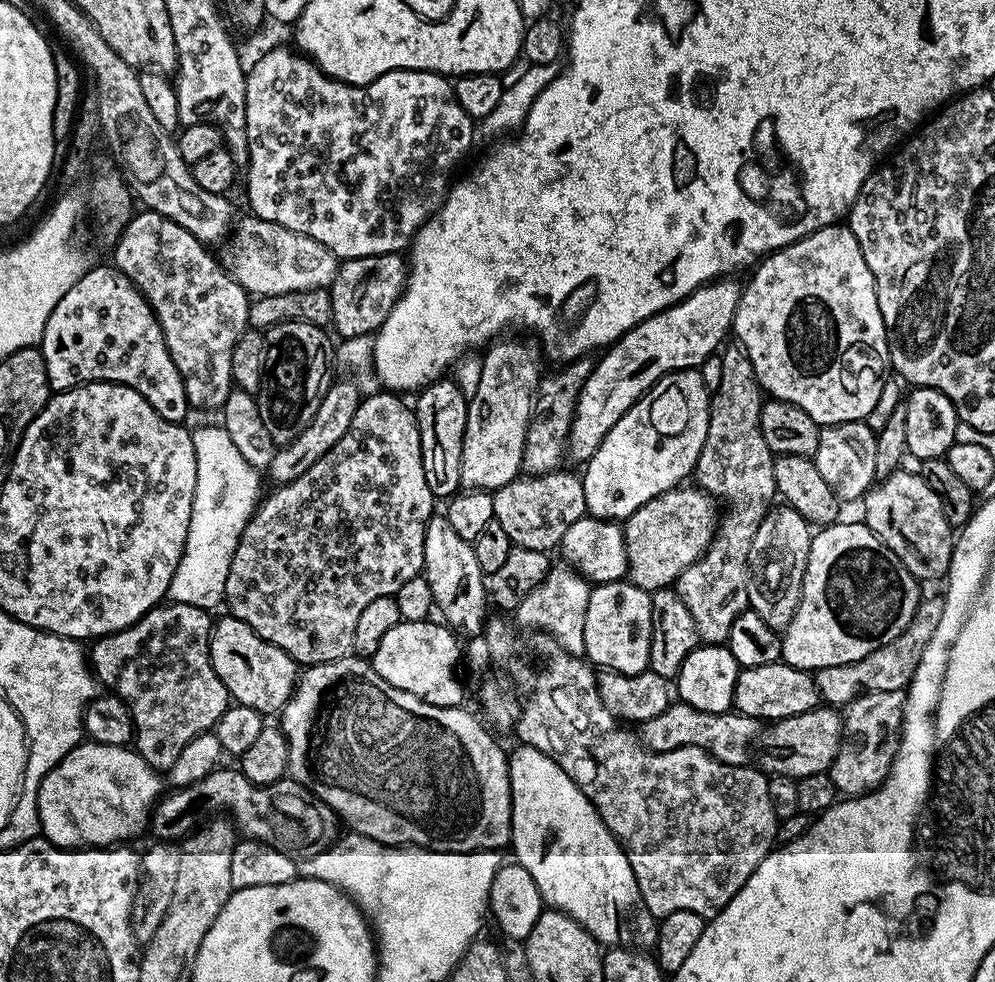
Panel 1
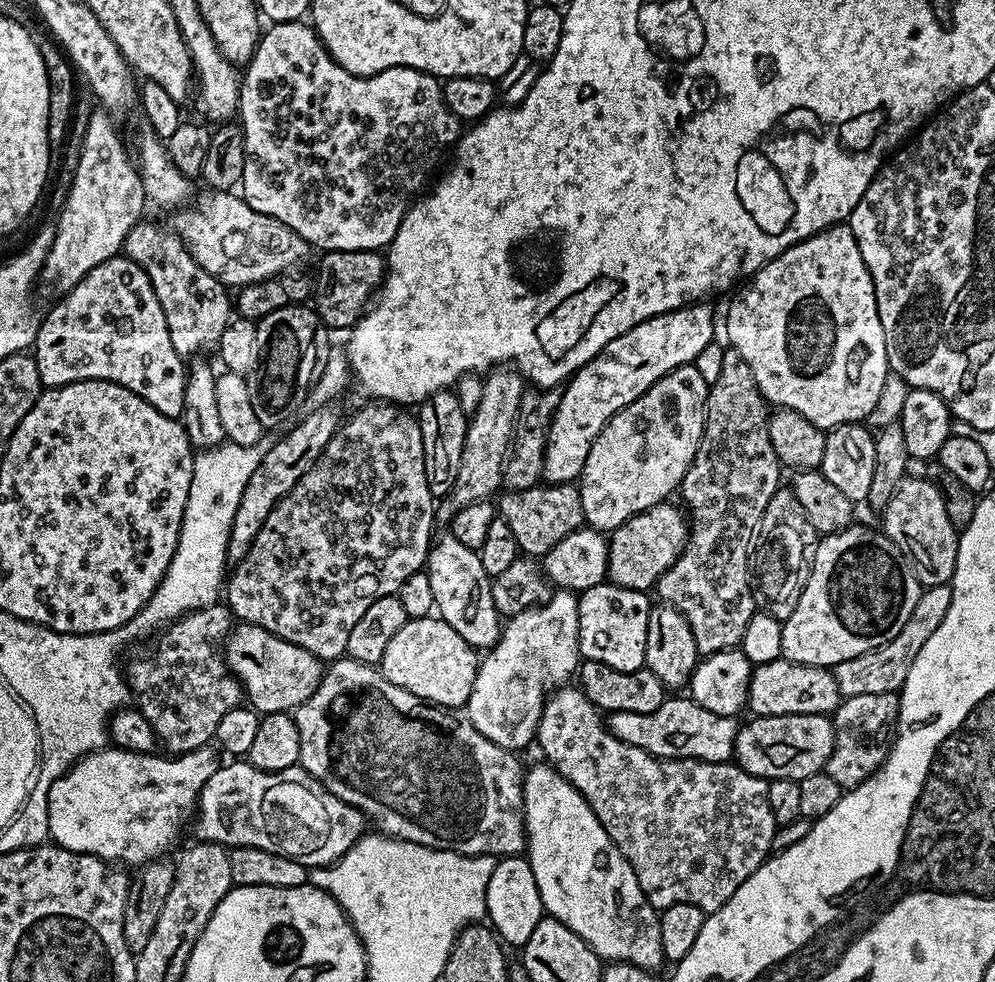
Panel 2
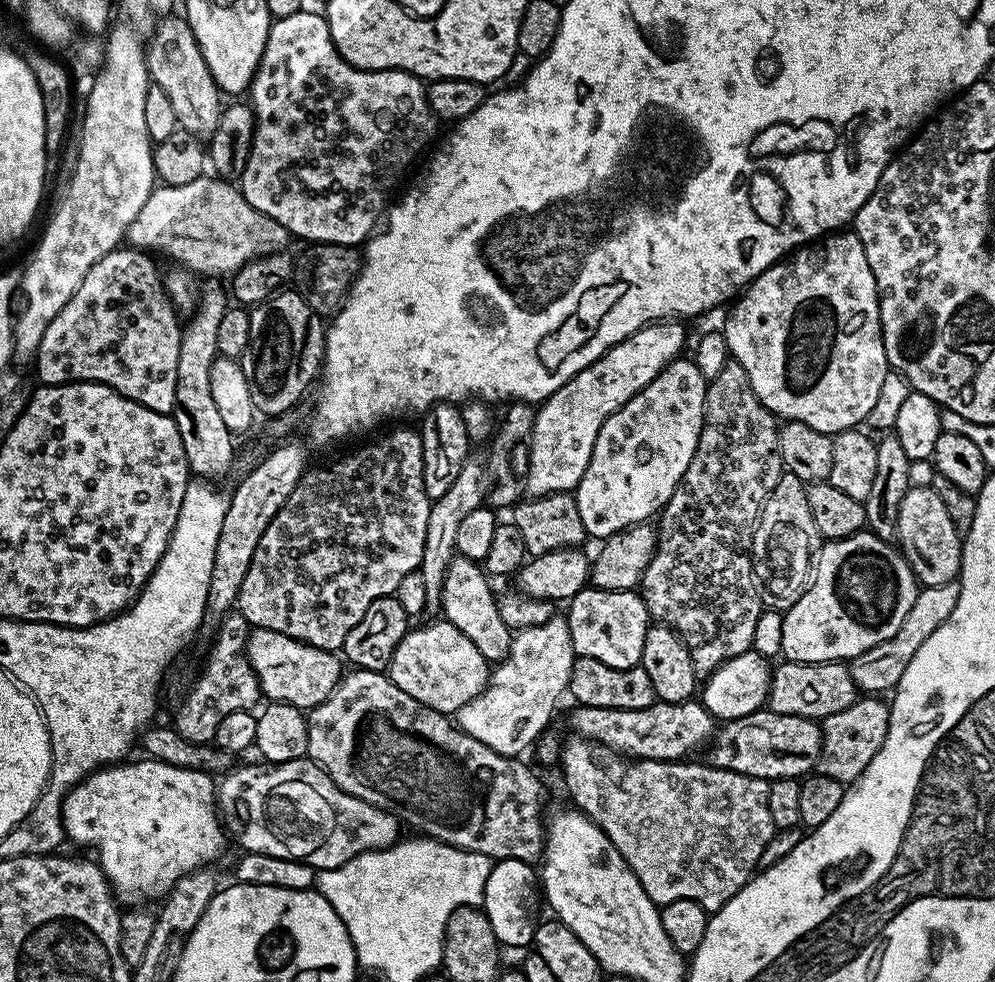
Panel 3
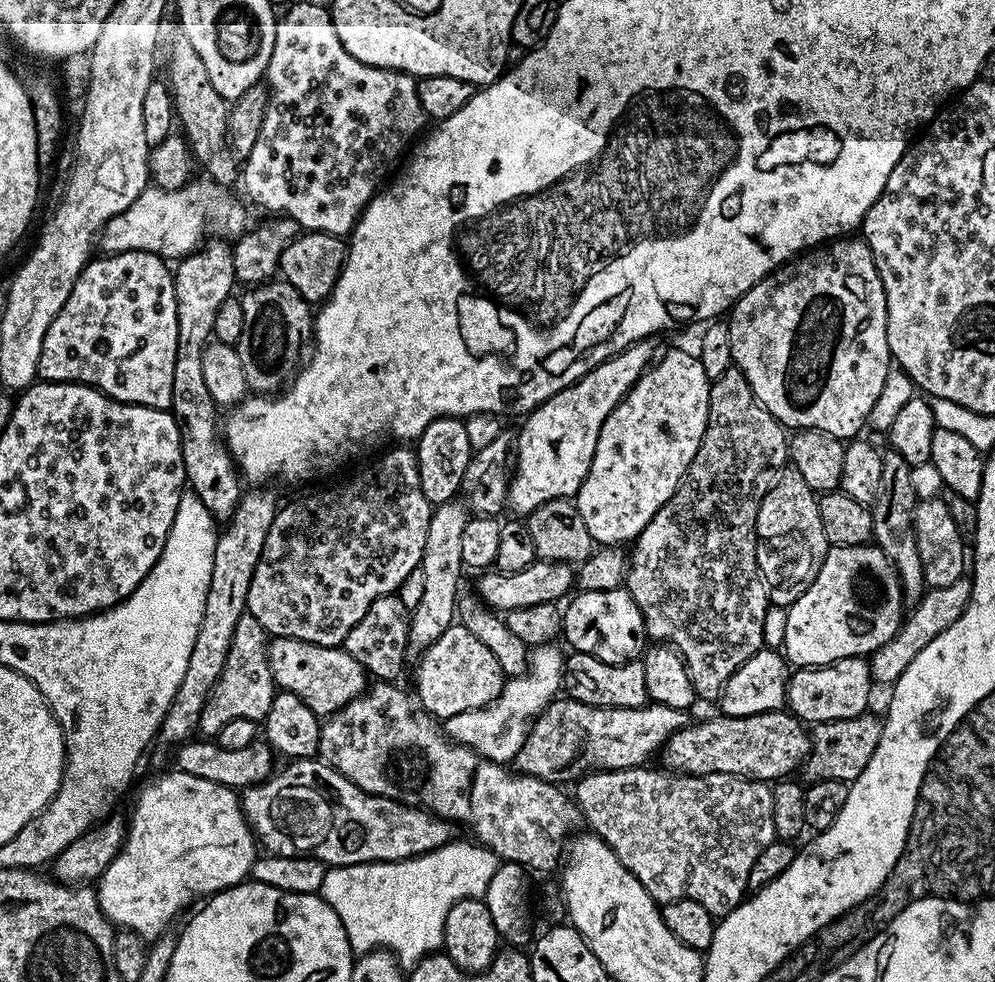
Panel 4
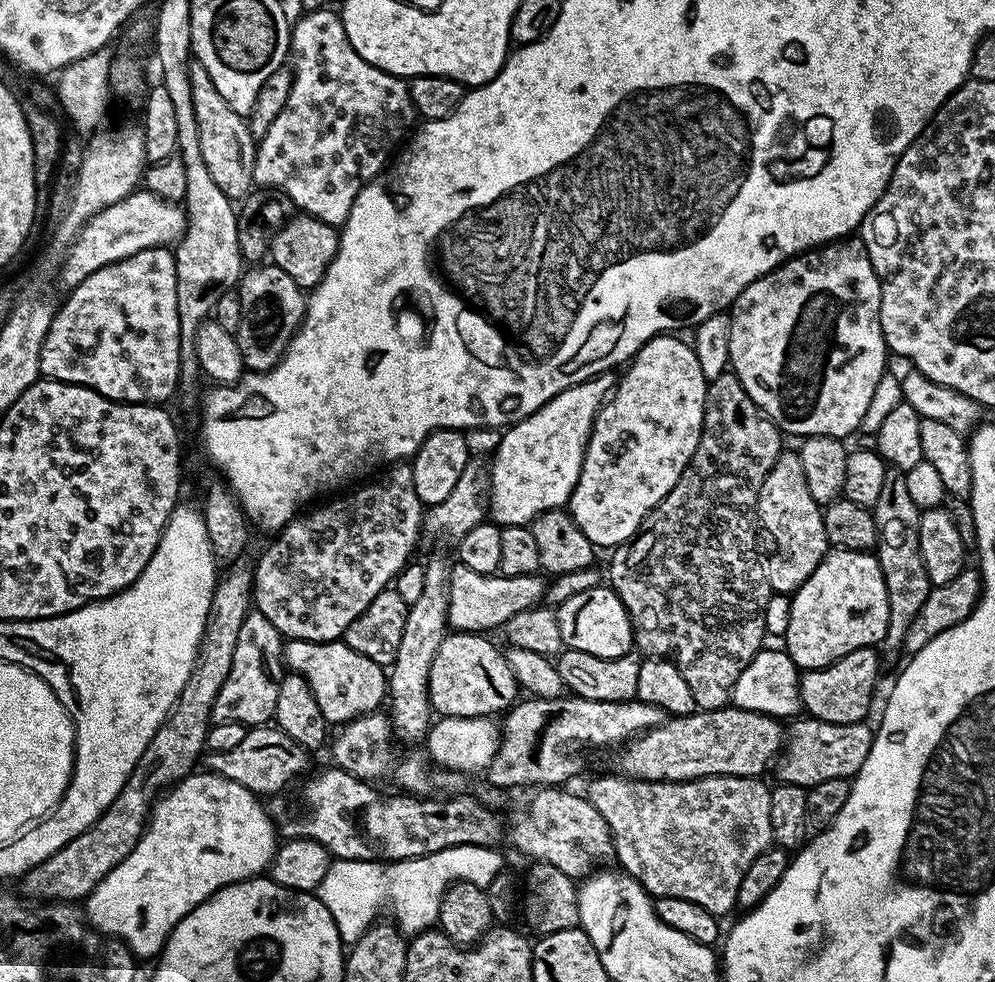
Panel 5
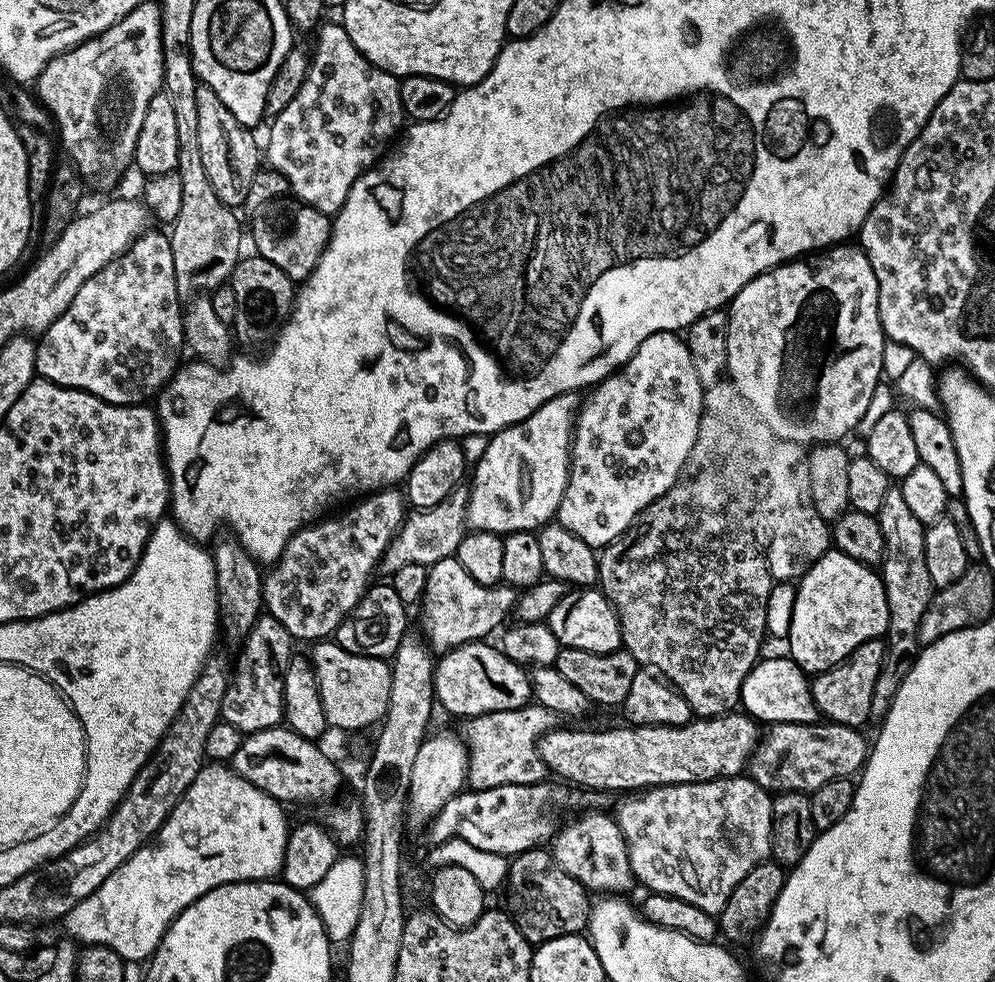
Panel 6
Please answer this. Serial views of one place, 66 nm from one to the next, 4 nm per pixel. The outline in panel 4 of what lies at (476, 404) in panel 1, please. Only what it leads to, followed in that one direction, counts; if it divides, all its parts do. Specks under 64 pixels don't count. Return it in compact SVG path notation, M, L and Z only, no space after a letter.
M459 499L449 500L447 504L437 504L433 507L430 530L424 533L424 546L418 557L418 566L422 570L422 591L418 602L414 602L408 609L406 631L402 634L402 650L406 654L425 652L431 644L438 642L438 638L442 638L442 634L446 634L446 630L451 628L457 619L458 595L462 590L460 575L465 575L466 572L462 562L462 530L466 530L466 522L469 518L469 509Z

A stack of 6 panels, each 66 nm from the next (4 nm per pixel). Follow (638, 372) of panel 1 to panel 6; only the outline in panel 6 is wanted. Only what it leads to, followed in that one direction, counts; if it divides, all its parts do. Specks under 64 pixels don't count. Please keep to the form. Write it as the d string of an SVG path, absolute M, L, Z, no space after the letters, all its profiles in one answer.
M576 392L550 398L534 414L522 422L495 433L486 446L486 454L474 466L472 484L468 488L467 527L474 532L531 532L539 530L555 517L568 485L568 465L572 463L572 429L574 413L582 400Z

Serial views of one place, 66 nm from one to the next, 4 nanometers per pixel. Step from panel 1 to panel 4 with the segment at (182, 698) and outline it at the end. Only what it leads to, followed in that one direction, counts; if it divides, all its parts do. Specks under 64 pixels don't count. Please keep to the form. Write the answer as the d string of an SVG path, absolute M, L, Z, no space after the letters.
M249 610L242 622L238 622L236 637L230 646L230 652L226 654L226 664L222 666L220 677L210 690L206 704L202 706L198 729L201 737L215 738L218 730L222 730L226 722L234 722L234 718L263 722L266 714L270 714L270 702L274 702L278 691L268 661L269 646L273 642L272 629L266 626L266 622L258 613Z

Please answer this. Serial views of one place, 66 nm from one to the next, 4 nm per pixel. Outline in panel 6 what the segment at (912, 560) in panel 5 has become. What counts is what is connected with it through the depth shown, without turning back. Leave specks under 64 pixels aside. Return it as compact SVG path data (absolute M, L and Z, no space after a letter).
M890 486L886 490L886 495L882 498L882 506L878 506L875 517L884 535L884 559L878 571L886 590L888 630L884 640L882 670L878 670L878 682L874 682L874 702L870 702L870 717L873 721L882 722L894 702L894 694L898 694L902 682L906 682L906 674L910 674L914 662L920 657L922 645L918 638L918 630L922 626L922 616L926 614L926 608L930 606L938 590L934 582L930 582L930 570L926 566L926 538L924 537L926 525L911 512L906 498L902 498L902 490L899 486Z

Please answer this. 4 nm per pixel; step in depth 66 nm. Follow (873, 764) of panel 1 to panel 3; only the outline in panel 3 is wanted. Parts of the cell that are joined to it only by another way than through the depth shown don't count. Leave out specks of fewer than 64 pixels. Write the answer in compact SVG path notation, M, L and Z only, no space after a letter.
M857 698L846 710L838 710L838 714L824 717L820 724L820 732L824 736L824 745L816 763L815 771L826 778L838 778L845 786L852 783L870 766L870 758L882 750L882 742L886 742L888 729L889 705L880 698Z

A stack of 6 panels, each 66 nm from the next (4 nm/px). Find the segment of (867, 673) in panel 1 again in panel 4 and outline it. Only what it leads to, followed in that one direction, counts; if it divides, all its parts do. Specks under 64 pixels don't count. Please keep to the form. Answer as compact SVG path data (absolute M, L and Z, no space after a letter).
M962 578L950 586L928 588L924 597L918 603L911 605L909 612L912 613L909 616L907 613L903 617L894 638L890 638L890 642L886 642L877 652L872 653L870 663L873 681L877 685L895 684L896 679L906 670L906 666L910 666L910 662L914 662L914 658L918 658L918 654L922 650L926 650L926 646L930 646L930 642L934 642L934 638L938 638L938 634L942 630L946 630L954 622L958 622L958 618L966 610L971 597L972 582L968 578Z

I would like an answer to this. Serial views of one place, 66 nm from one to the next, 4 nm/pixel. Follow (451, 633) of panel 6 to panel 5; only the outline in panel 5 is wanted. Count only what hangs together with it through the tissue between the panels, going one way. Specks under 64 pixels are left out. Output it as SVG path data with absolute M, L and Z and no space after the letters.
M459 562L451 565L448 574L448 627L458 632L491 633L491 628L503 629L504 623L522 610L537 607L546 596L543 575L522 574L502 576L478 574Z

